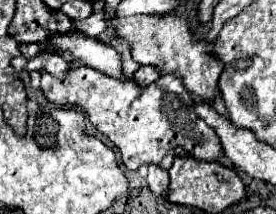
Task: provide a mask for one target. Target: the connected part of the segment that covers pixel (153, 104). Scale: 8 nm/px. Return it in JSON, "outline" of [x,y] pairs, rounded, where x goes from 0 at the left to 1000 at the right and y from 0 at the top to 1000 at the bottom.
{"outline":[[[283,313],[254,322],[232,369],[152,341],[152,435],[210,491],[290,491],[326,575],[428,687],[457,790],[500,790],[514,762],[580,762],[623,687],[659,687],[732,752],[775,752],[804,706],[775,603],[696,509],[696,453],[638,341],[587,350],[551,397],[514,407],[486,379],[420,379],[326,313]]]}

